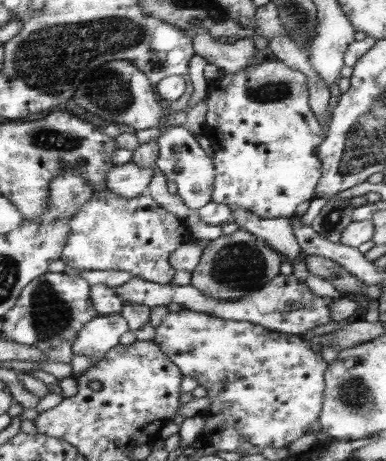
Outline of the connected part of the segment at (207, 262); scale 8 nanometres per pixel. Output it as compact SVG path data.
M237 229L228 236L223 234L203 248L201 262L192 272L190 284L203 290L206 296L236 300L250 291L257 291L269 280L280 275L281 254L247 230Z

